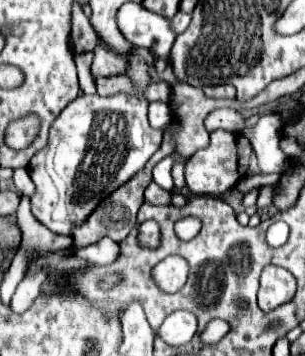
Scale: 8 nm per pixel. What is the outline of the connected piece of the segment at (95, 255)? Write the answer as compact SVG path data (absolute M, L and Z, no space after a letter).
M101 239L101 241L87 245L87 247L77 251L77 257L93 261L95 265L111 265L113 261L117 261L119 255L121 255L121 249L111 239Z

